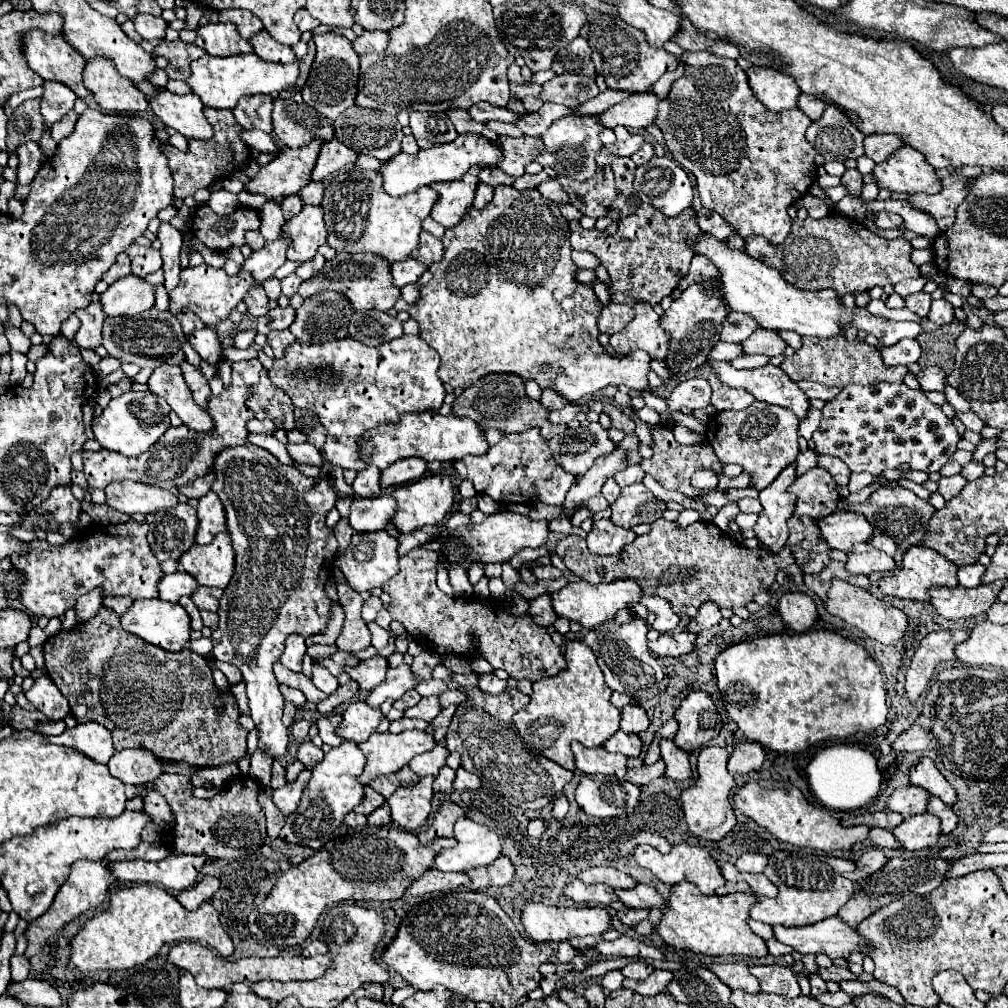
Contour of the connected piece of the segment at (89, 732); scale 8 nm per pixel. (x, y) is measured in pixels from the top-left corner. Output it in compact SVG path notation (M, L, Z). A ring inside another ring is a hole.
M84 722L74 728L66 728L60 736L52 736L48 740L60 746L84 752L90 760L98 764L106 764L114 754L112 736L98 722Z

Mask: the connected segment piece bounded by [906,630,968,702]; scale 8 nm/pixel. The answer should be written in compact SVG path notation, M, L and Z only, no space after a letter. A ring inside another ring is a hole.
M936 630L922 638L920 646L916 648L910 668L906 672L906 694L910 702L916 702L924 688L930 684L936 668L954 658L954 648L968 638L964 630Z

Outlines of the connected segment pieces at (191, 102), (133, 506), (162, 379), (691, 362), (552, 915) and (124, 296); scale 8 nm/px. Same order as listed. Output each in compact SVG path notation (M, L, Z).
M160 88L150 98L152 112L166 124L182 132L186 138L210 140L212 126L202 114L202 102L194 94L172 94L166 88Z
M130 480L108 484L104 492L106 492L106 504L126 514L136 514L136 512L152 514L156 510L172 508L178 504L176 492Z
M162 364L156 368L148 380L150 392L164 398L170 408L178 414L178 418L188 426L190 430L198 432L210 432L212 430L212 418L208 412L204 412L192 398L192 392L188 384L184 382L182 370L178 366Z
M718 282L714 284L714 294L706 296L698 284L686 288L680 298L672 302L672 306L660 316L662 328L670 332L670 356L666 356L666 366L670 376L686 374L688 370L694 370L706 362L708 352L712 346L720 340L722 322L728 316L726 304L718 294Z
M526 902L522 912L520 912L520 922L528 934L528 938L532 938L534 942L562 942L568 940L572 936L598 936L604 930L610 928L610 916L604 908L600 906L582 906L582 908L560 908L560 906L546 906L542 902Z
M130 274L126 278L116 280L108 286L106 292L100 294L100 304L106 316L138 316L154 306L154 286L150 286L146 280Z

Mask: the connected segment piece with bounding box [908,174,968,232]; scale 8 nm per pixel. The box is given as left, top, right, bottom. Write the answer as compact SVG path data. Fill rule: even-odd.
M946 176L940 180L942 184L942 192L928 196L928 194L912 194L908 196L908 204L912 204L914 208L930 214L938 228L944 232L946 228L950 228L954 224L954 216L956 216L956 208L958 204L964 200L966 192L966 178L962 176Z

